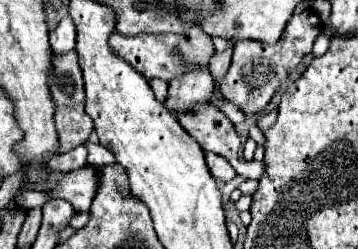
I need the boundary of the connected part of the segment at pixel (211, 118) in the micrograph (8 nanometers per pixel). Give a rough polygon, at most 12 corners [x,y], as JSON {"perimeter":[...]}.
{"perimeter":[[209,105],[179,123],[203,151],[233,165],[241,147],[233,123]]}

